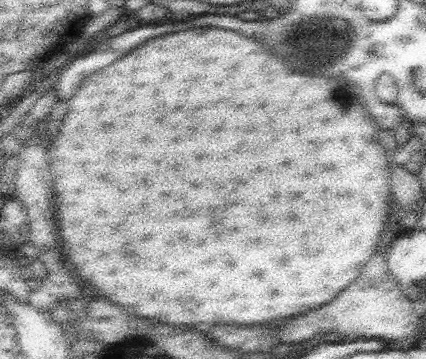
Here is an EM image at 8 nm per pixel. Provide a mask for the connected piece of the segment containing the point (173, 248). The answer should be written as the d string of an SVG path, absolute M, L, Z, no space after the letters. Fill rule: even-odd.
M198 27L198 29L184 29L172 33L172 35L162 35L158 39L152 39L150 43L143 43L142 47L134 49L132 53L124 55L122 59L117 59L118 63L112 63L110 67L104 67L102 71L93 73L78 89L78 95L70 99L70 109L68 115L62 123L60 133L52 141L52 147L49 149L50 165L52 177L54 177L54 189L58 197L58 213L60 213L59 234L64 239L64 249L68 255L68 261L78 269L78 275L82 279L90 281L89 293L101 295L108 301L123 307L128 313L133 313L136 317L142 319L151 319L157 323L172 323L180 325L189 325L189 327L204 328L204 323L212 328L216 325L236 325L236 326L255 326L262 325L272 321L284 320L285 318L300 315L307 311L318 309L332 299L338 297L346 287L350 285L364 271L364 266L369 259L380 250L382 243L382 231L386 229L387 220L393 215L394 208L392 202L393 193L391 192L390 166L386 150L379 142L380 127L377 126L375 119L364 108L364 99L360 90L354 85L344 81L342 77L336 79L326 79L318 75L306 75L306 73L294 73L282 57L270 53L262 43L256 39L250 39L243 33L237 31L226 31L226 28L218 27Z

